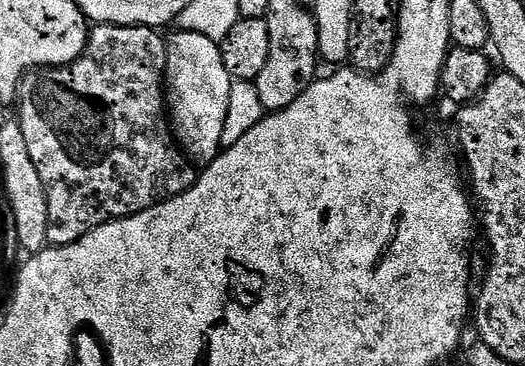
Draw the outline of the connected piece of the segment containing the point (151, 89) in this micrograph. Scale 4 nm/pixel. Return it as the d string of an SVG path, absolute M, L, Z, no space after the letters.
M96 25L95 28L89 32L88 47L84 56L79 57L77 61L73 61L71 65L62 65L59 67L48 67L39 74L40 77L36 81L36 117L23 117L19 118L20 126L22 127L22 135L26 135L27 147L30 148L31 158L34 159L34 165L38 167L38 173L42 175L42 183L46 187L48 195L48 241L52 245L69 245L78 239L82 239L82 235L86 235L90 231L94 231L100 225L105 225L107 221L111 221L118 217L129 217L135 213L146 211L150 207L154 207L159 201L169 201L171 197L177 197L185 193L193 183L196 182L198 176L198 169L193 162L188 160L184 150L180 148L170 124L169 114L166 112L166 90L164 88L164 72L168 66L168 43L167 40L157 32L157 30L150 29L146 25Z

